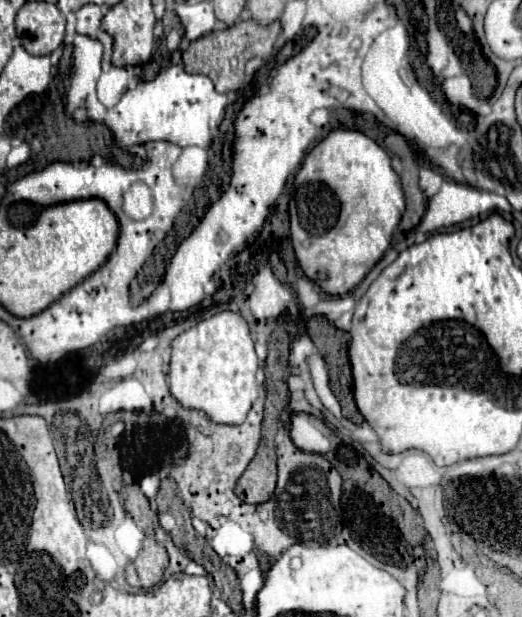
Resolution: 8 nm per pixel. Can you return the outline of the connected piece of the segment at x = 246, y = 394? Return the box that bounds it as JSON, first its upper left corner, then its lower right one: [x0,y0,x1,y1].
[169,312,257,424]

